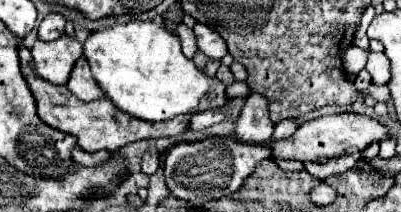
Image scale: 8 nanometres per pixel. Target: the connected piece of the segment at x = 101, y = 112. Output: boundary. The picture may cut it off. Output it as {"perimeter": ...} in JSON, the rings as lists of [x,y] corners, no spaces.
{"perimeter":[[[22,40],[18,46],[18,54],[20,54],[20,70],[22,70],[22,76],[28,84],[28,88],[32,90],[32,96],[36,100],[36,112],[38,112],[40,120],[44,120],[44,124],[48,124],[48,126],[52,126],[64,134],[72,134],[76,138],[76,144],[86,152],[98,152],[98,150],[114,152],[114,150],[120,150],[122,146],[136,142],[136,140],[178,136],[178,134],[188,130],[190,116],[176,116],[176,118],[166,120],[166,122],[146,122],[146,120],[140,120],[136,116],[128,116],[126,112],[118,110],[112,104],[112,100],[108,100],[108,98],[82,102],[66,86],[48,84],[46,80],[42,80],[40,76],[34,74],[30,50],[22,44]]]}

